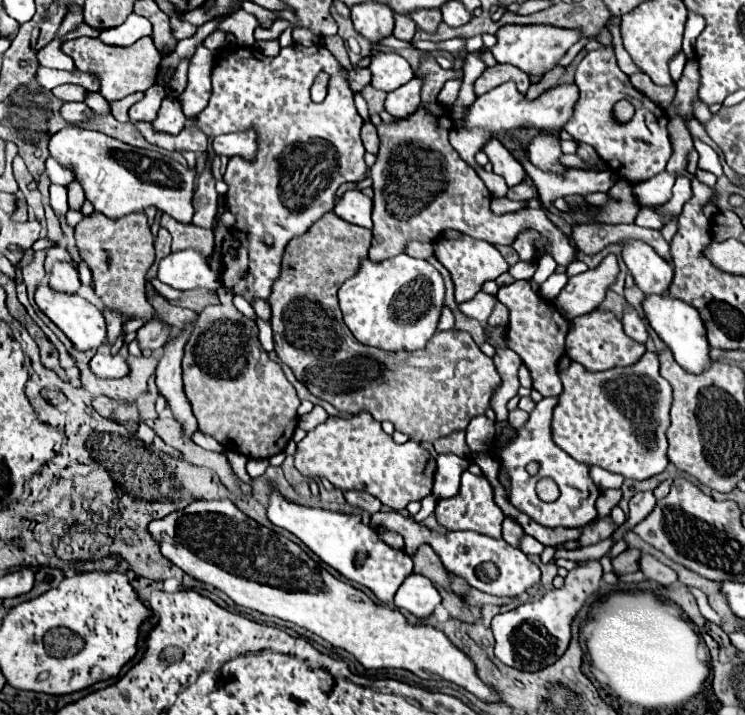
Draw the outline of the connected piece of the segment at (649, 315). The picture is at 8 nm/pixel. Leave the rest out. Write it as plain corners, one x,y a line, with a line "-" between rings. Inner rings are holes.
664,293
664,295
646,295
646,299
642,301
642,309
644,309
644,317
648,319
650,327
670,347
670,351
674,353
674,359
686,371
702,373
704,369
708,369
708,365
710,365
710,357
708,357
710,345
706,341
706,329
704,329
704,323
700,319
700,313
692,305
686,305
684,301

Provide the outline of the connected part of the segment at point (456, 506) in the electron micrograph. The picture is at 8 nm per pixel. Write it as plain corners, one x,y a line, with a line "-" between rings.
468,471
462,473
462,485
456,497
452,499
442,499
436,503
436,521
440,525
444,525
448,531
458,531
458,529
466,529
466,531
476,531
476,533
484,533
488,537
500,537
502,535
502,521
504,515
500,511
500,507
494,503
492,499
492,487
486,481
484,475
476,477

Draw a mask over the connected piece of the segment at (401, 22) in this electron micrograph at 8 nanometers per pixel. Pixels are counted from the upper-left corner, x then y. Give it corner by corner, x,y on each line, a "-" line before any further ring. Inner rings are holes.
396,13
396,25
394,25
394,37
396,39
402,39
402,41
410,41
412,37
414,37
414,33
416,33
416,23
408,17
408,15
400,15
400,13

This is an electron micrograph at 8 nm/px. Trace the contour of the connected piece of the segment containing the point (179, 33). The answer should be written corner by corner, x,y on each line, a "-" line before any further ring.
172,15
170,17
170,31
178,41
192,37
196,33
197,28
194,25
188,25
180,15

